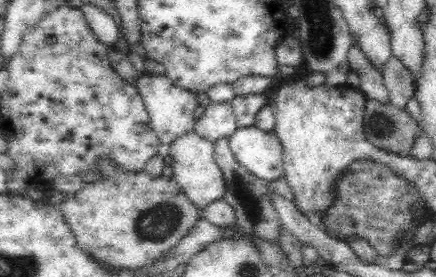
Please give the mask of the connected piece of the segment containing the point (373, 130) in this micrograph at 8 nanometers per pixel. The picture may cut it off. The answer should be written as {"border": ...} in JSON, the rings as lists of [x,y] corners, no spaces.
{"border":[[[371,99],[365,103],[363,129],[365,137],[377,149],[405,155],[410,149],[418,125],[408,111]]]}

